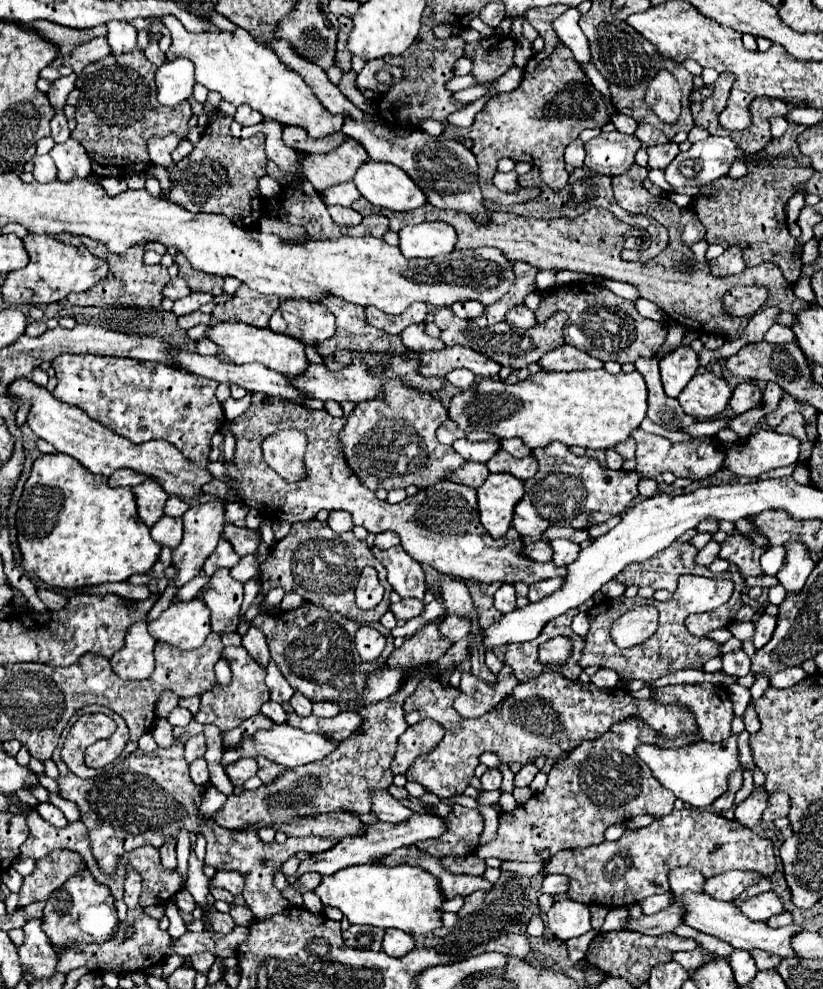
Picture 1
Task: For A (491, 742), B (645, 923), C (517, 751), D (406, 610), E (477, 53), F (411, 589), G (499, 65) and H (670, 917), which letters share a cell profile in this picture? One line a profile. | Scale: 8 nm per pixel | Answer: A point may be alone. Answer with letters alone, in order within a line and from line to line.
A C
B H
D
E G
F

